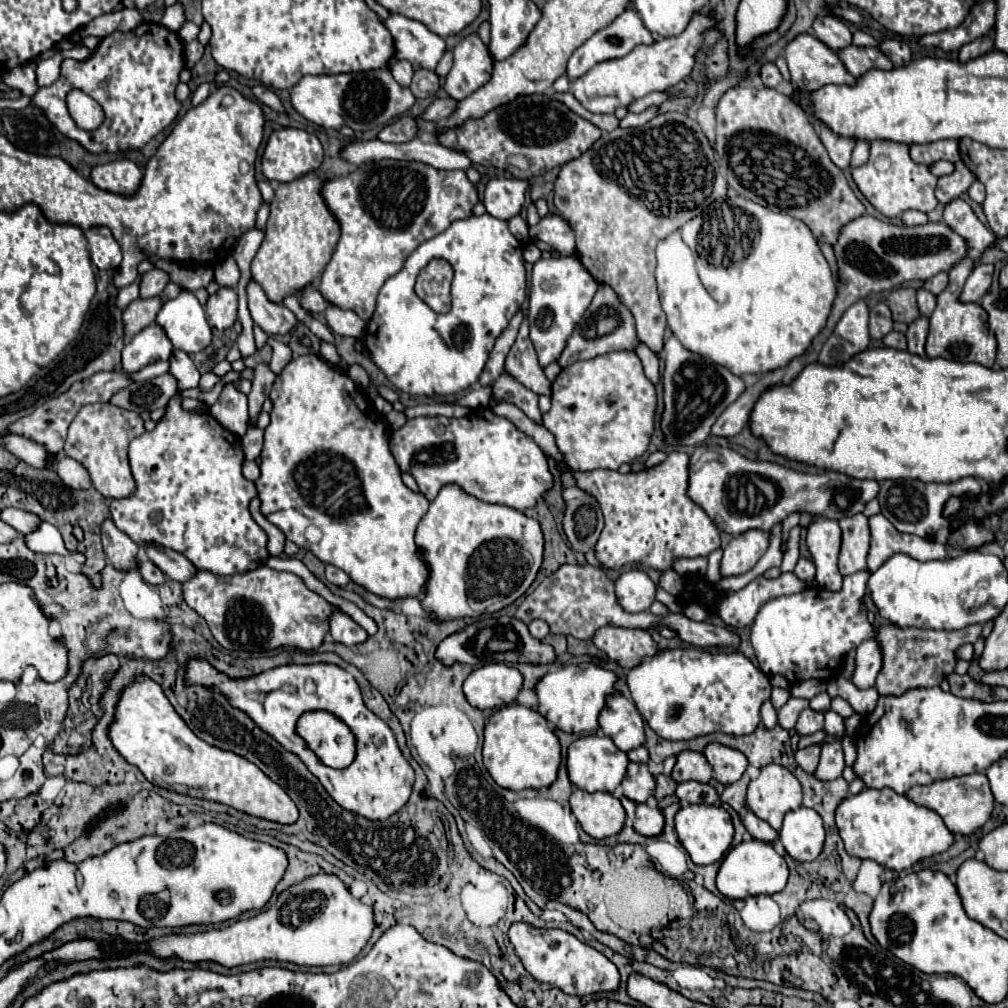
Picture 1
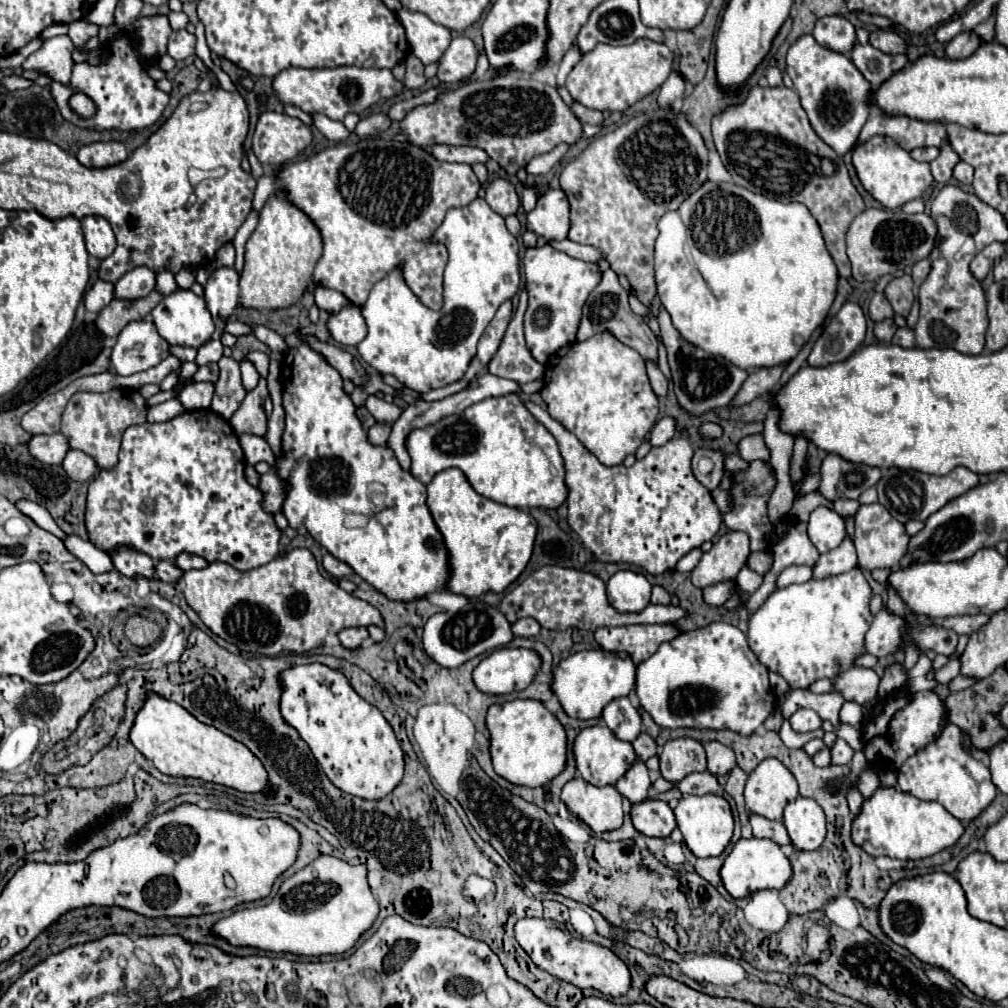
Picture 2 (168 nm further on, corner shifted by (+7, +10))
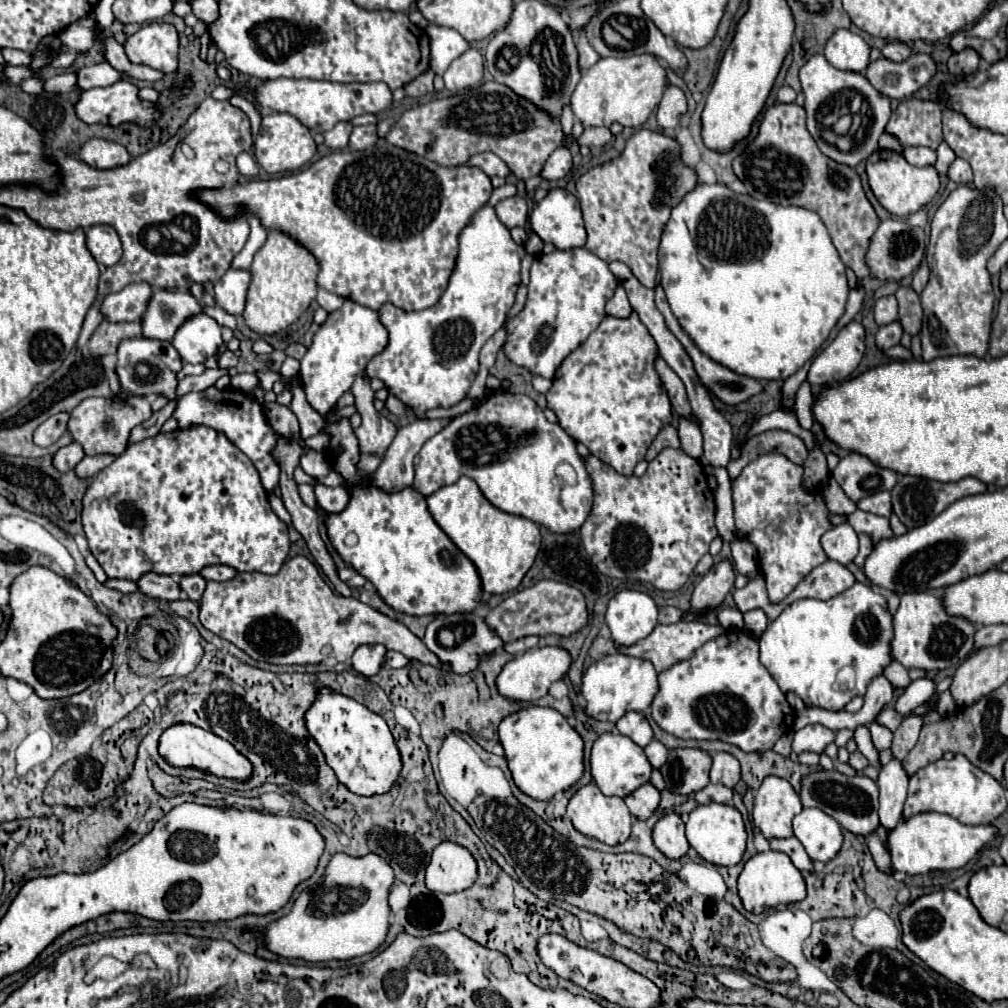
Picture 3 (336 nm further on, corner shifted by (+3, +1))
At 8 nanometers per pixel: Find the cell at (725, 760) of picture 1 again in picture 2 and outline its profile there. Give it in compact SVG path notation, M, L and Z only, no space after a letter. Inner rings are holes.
M707 742L705 746L707 752L707 770L715 776L719 774L729 774L735 768L735 752L725 746L725 744L717 744L717 742Z

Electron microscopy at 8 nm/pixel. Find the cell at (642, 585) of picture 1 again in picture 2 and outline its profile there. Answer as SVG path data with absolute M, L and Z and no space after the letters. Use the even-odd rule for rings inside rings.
M619 570L607 582L607 598L619 612L641 612L649 604L651 584L633 570Z

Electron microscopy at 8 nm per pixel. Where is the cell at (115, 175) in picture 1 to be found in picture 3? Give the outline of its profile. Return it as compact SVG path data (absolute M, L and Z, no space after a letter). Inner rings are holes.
M101 137L89 139L81 147L79 157L81 157L81 161L85 161L89 167L95 167L95 169L113 169L119 165L127 165L131 161L131 157L123 145L101 139Z

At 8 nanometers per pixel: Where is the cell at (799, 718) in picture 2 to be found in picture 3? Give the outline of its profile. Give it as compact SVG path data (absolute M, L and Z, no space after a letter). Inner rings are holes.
M807 725L793 735L793 753L813 751L821 755L829 743L835 741L835 731L825 729L823 725Z

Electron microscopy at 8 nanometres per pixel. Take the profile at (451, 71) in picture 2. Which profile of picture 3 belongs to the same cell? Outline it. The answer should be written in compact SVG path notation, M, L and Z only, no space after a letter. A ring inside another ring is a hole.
M467 49L461 57L457 57L443 75L445 87L449 91L459 91L477 85L483 79L483 57L477 49Z

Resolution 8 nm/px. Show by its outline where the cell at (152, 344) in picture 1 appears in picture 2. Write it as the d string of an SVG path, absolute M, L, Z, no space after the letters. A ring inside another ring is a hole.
M147 320L129 322L121 334L117 336L117 344L113 346L111 364L113 370L121 376L129 376L141 370L147 370L159 364L167 352L169 344L161 340L157 330Z

